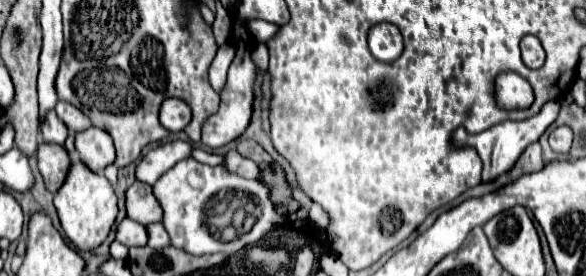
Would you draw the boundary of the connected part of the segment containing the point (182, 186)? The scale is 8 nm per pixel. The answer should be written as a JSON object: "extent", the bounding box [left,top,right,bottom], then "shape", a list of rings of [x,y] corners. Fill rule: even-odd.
{"extent":[153,159,287,255],"shape":[[[185,159],[179,161],[173,169],[169,169],[163,177],[159,177],[159,181],[153,185],[153,193],[159,199],[161,207],[163,207],[163,225],[171,237],[171,245],[193,253],[193,255],[205,255],[205,253],[227,253],[233,255],[241,249],[247,249],[251,245],[255,245],[265,233],[269,233],[275,225],[283,223],[287,217],[279,215],[273,201],[269,201],[269,187],[261,181],[249,181],[245,177],[237,177],[237,173],[229,173],[229,169],[225,171],[223,165],[219,167],[211,167],[211,165],[201,165],[195,159]],[[223,189],[233,189],[233,191],[245,191],[251,193],[259,199],[259,207],[261,207],[261,215],[257,219],[257,223],[253,225],[253,229],[249,233],[245,233],[243,237],[237,237],[235,241],[223,243],[217,241],[213,235],[207,235],[207,225],[205,225],[205,203],[217,195]]]}

